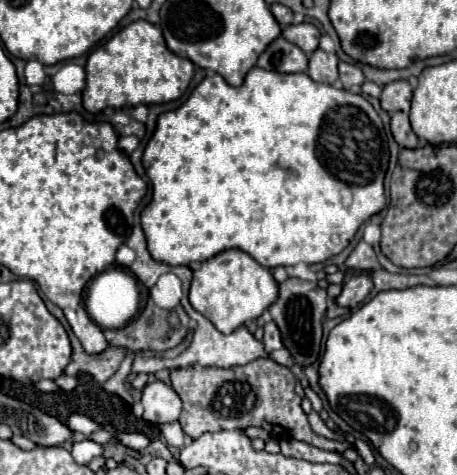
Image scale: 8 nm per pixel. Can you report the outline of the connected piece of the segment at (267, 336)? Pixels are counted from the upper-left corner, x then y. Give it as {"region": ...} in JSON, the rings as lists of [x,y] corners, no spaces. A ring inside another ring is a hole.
{"region":[[[266,323],[266,327],[264,327],[264,349],[268,351],[268,353],[272,353],[272,351],[276,351],[276,349],[280,349],[282,347],[282,341],[280,341],[280,331],[278,331],[278,327],[276,327],[276,323]]]}

